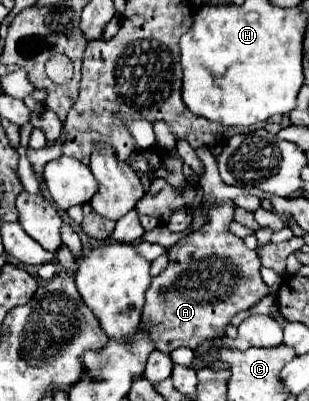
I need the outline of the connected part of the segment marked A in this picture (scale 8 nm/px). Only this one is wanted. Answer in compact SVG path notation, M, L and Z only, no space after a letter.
M208 147L196 149L200 161L204 163L204 177L200 179L200 187L214 195L216 207L210 211L210 219L192 235L184 237L174 249L170 249L168 267L154 277L154 283L146 291L146 303L142 311L142 325L150 327L152 341L162 353L172 353L178 347L196 349L200 341L216 337L224 331L224 325L230 319L250 309L260 301L262 295L272 293L262 285L260 277L260 259L256 251L250 251L240 237L230 231L230 223L234 221L234 203L232 197L244 192L260 198L270 195L257 187L228 187L222 183L216 167L216 159Z

